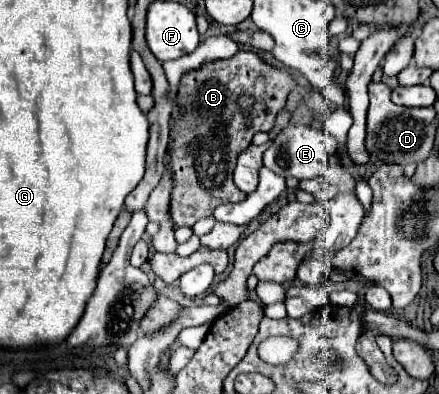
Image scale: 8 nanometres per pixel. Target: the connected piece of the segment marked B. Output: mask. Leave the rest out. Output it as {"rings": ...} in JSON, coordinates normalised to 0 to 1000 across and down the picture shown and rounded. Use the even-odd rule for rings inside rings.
{"rings":[[[542,132],[524,152],[497,152],[451,183],[415,188],[401,239],[410,284],[387,310],[383,360],[392,442],[387,548],[401,574],[442,574],[446,558],[478,548],[497,518],[560,503],[528,462],[538,401],[569,371],[583,335],[610,335],[620,325],[624,294],[647,274],[674,213],[670,188],[601,157],[583,132]],[[542,244],[579,249],[569,325],[560,325],[560,294],[542,284]]]}

